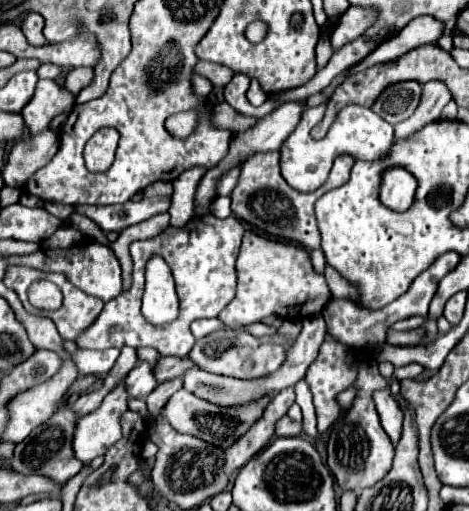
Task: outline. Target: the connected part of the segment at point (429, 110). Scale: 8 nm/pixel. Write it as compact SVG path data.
M431 80L423 86L423 98L419 108L405 122L395 124L395 138L405 138L415 130L423 128L427 122L435 122L441 118L441 108L451 100L451 90L443 80Z

